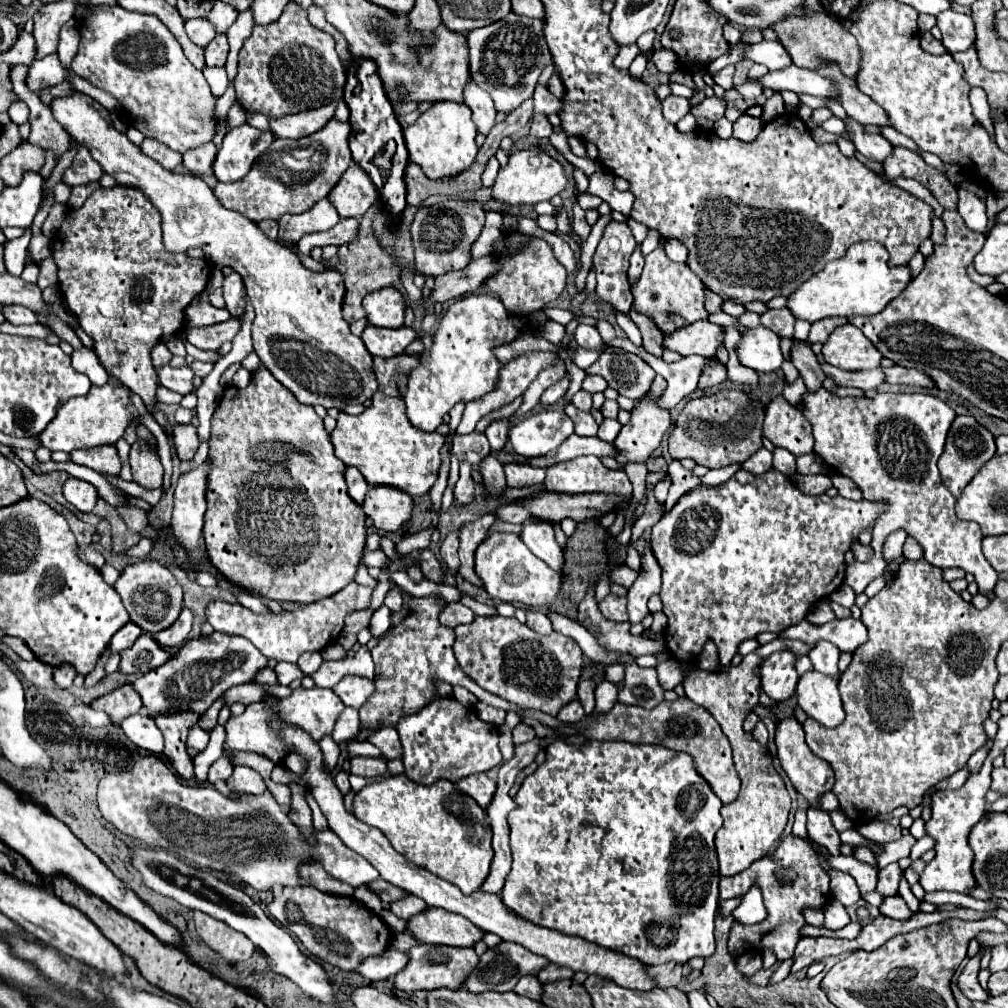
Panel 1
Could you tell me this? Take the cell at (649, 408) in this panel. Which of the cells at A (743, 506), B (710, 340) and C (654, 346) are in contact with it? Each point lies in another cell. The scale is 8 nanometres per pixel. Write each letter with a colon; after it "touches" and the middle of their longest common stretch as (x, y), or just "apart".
A: apart
B: apart
C: apart

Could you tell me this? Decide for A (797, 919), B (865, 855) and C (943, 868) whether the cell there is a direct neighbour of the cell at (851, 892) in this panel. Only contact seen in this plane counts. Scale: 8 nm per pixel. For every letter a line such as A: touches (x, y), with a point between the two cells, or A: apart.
A: touches (829, 887)
B: apart
C: apart

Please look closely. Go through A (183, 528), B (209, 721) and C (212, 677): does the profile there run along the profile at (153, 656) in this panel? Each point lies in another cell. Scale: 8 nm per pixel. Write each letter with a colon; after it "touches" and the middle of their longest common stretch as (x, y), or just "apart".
A: apart
B: apart
C: touches (156, 668)

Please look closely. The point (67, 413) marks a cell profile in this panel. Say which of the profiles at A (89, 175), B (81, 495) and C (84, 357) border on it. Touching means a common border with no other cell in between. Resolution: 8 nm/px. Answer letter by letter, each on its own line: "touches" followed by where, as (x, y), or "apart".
A: apart
B: apart
C: touches (100, 385)

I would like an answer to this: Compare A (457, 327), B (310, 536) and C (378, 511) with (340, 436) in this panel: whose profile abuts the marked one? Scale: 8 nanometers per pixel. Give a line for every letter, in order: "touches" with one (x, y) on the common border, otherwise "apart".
A: touches (410, 420)
B: touches (335, 453)
C: touches (394, 487)

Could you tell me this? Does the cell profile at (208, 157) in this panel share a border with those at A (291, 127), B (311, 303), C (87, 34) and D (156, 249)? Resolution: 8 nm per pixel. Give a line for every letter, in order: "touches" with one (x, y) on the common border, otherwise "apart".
A: apart
B: touches (192, 173)
C: touches (197, 146)
D: apart

